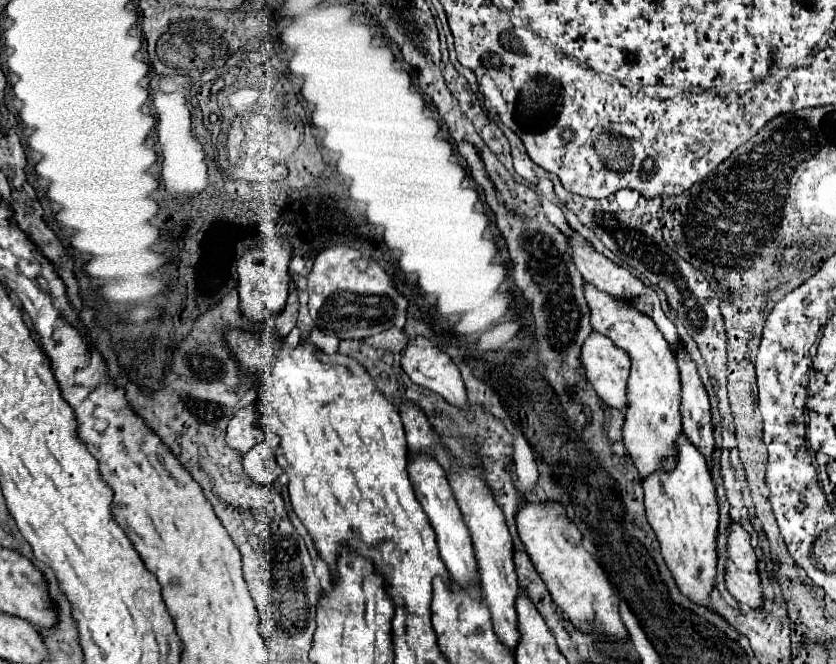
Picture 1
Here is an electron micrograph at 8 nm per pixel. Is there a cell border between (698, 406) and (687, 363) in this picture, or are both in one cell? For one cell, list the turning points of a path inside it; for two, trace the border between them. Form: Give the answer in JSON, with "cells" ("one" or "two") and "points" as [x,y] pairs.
{"cells":"one","points":[[693,385]]}

